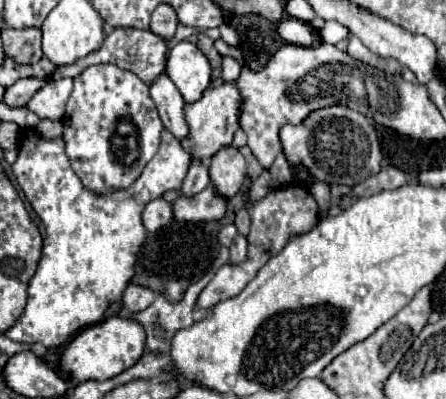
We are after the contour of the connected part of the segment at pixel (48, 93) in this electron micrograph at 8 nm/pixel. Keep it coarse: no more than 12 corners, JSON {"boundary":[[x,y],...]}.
{"boundary":[[71,78],[51,80],[27,108],[39,118],[59,120],[73,90]]}

